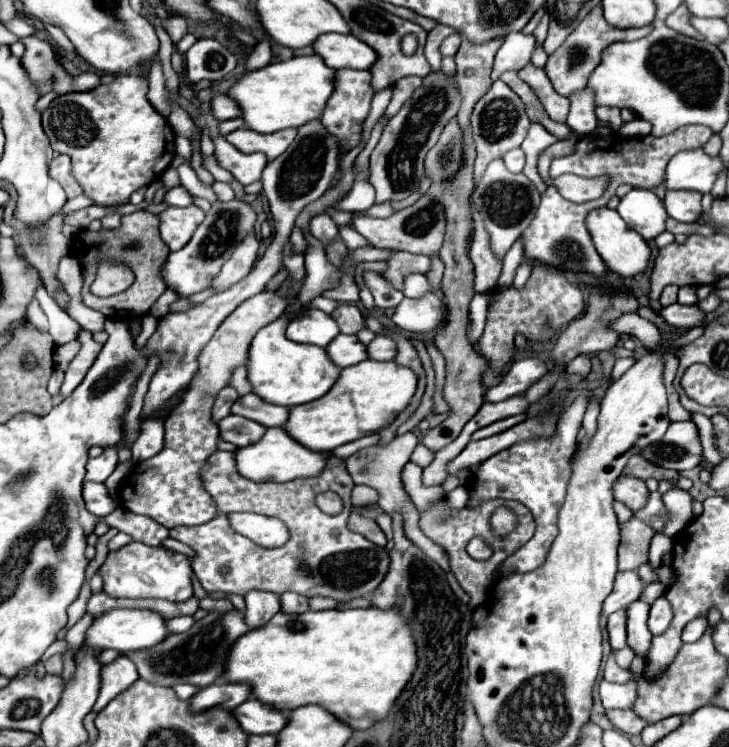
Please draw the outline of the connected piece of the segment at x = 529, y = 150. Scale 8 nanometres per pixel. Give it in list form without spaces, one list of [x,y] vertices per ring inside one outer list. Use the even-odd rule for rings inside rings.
[[[532,124],[530,126],[530,130],[528,130],[528,136],[526,136],[526,140],[522,142],[522,150],[524,150],[524,154],[526,154],[526,166],[524,166],[524,174],[536,184],[536,189],[543,193],[547,185],[544,184],[544,180],[542,180],[542,176],[538,174],[538,154],[544,150],[544,148],[548,148],[548,146],[552,146],[554,142],[558,142],[552,134],[548,134],[542,126],[538,126],[538,124]]]

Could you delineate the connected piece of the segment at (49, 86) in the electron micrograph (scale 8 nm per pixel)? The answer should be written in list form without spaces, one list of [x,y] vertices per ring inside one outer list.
[[[28,36],[26,52],[20,58],[20,62],[26,68],[30,80],[34,82],[40,96],[44,96],[48,92],[56,92],[56,94],[74,92],[74,84],[72,84],[74,78],[60,64],[60,60],[48,40],[42,40],[38,36]]]

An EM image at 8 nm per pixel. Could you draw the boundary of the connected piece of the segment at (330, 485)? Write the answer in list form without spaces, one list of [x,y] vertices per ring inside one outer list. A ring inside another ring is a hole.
[[[218,450],[208,458],[206,466],[202,468],[200,478],[204,482],[204,488],[216,500],[220,516],[214,518],[212,522],[202,524],[202,526],[172,528],[170,536],[174,540],[180,540],[180,542],[192,546],[196,550],[196,558],[192,560],[192,570],[196,572],[196,576],[202,582],[206,592],[224,592],[224,594],[244,596],[250,590],[268,590],[268,592],[274,592],[274,594],[296,592],[296,594],[302,594],[302,596],[326,596],[326,598],[334,598],[338,602],[348,602],[348,600],[354,600],[354,598],[368,596],[384,580],[384,576],[390,568],[388,550],[374,546],[364,536],[354,534],[346,528],[346,520],[348,520],[350,510],[352,510],[350,492],[354,488],[354,482],[350,478],[350,474],[346,472],[346,462],[344,460],[338,460],[336,456],[330,456],[330,462],[328,462],[326,470],[322,472],[322,476],[316,476],[316,478],[298,478],[298,480],[290,480],[290,482],[282,482],[282,484],[278,484],[278,482],[252,482],[252,480],[238,474],[238,470],[234,466],[234,452],[220,452]],[[328,490],[336,492],[344,502],[344,510],[338,516],[324,514],[314,502],[320,492],[328,492]],[[228,512],[256,512],[256,514],[276,516],[282,522],[286,522],[286,526],[290,528],[290,540],[282,548],[272,548],[272,550],[270,548],[260,548],[252,540],[248,540],[242,534],[232,530],[232,526],[226,520]],[[222,566],[228,566],[230,572],[220,574]]]

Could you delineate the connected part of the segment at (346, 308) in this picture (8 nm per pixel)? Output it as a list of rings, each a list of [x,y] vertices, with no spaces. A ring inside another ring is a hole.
[[[340,304],[332,312],[332,318],[338,322],[342,334],[358,334],[366,326],[360,308],[354,304]]]

